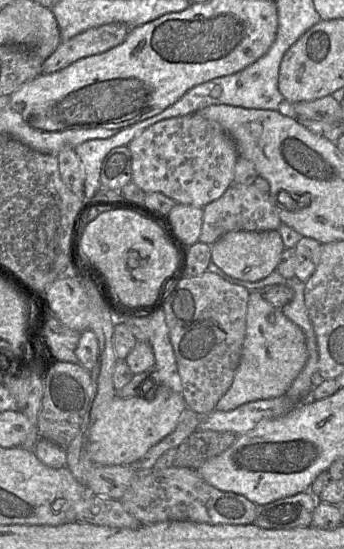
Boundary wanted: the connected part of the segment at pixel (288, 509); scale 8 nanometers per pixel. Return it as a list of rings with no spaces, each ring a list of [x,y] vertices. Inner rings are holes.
[[[302,492],[257,505],[257,515],[253,524],[264,529],[293,529],[311,525],[313,511],[318,498]]]

